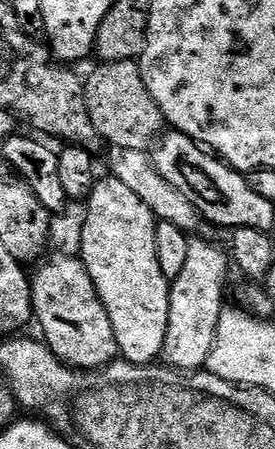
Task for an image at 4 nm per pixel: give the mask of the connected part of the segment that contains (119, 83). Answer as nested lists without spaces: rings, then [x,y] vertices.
[[[138,60],[104,61],[96,64],[96,69],[85,77],[83,98],[89,111],[93,127],[108,146],[117,149],[150,150],[158,142],[165,129],[161,107],[149,95]]]

